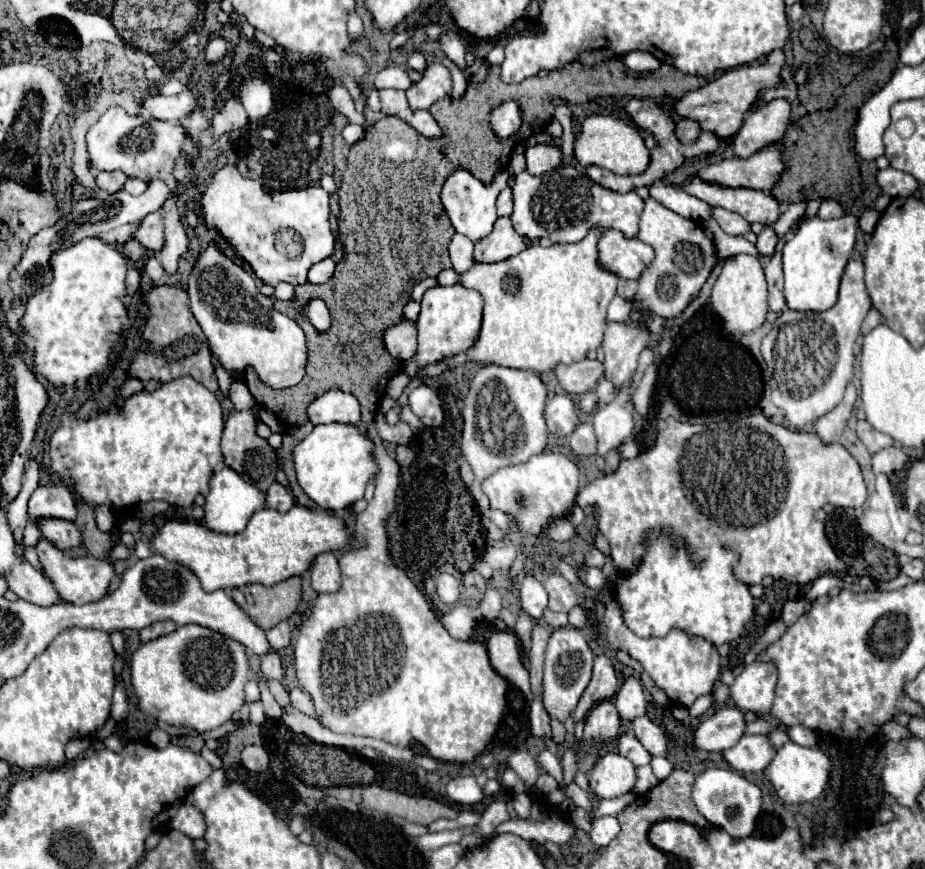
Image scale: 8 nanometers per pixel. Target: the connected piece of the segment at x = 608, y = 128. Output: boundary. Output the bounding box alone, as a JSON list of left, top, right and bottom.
[574,115,650,175]

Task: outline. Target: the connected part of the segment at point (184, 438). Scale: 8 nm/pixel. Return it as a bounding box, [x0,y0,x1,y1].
[50,377,224,509]

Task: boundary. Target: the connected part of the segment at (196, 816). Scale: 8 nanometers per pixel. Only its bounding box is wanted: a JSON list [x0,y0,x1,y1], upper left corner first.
[170,803,208,839]

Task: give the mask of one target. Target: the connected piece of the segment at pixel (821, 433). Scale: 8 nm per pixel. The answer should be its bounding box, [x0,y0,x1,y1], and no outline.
[814,385,856,445]

